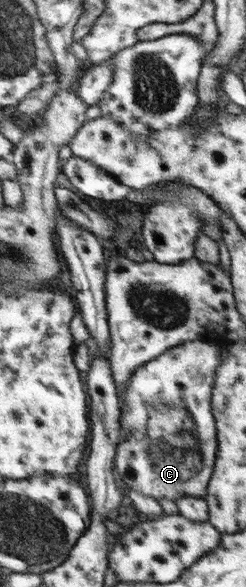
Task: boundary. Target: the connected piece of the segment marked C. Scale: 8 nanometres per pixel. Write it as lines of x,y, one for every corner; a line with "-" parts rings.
190,341
171,348
133,374
133,382
128,384
128,390
124,392
127,409
121,414
120,420
122,432
126,435
118,444
114,462
116,471
127,487
158,501
164,498
177,501
182,496
206,496
219,451
212,396
223,358
221,350
220,342

